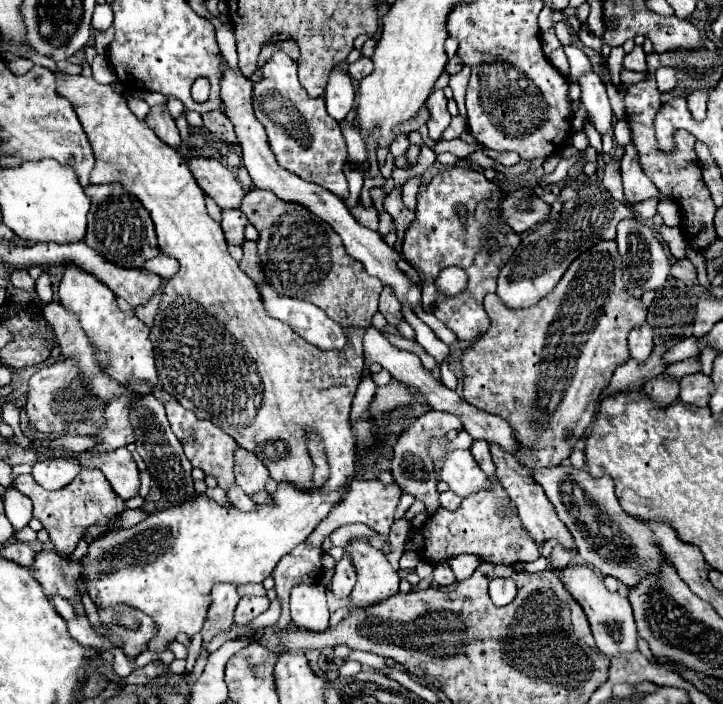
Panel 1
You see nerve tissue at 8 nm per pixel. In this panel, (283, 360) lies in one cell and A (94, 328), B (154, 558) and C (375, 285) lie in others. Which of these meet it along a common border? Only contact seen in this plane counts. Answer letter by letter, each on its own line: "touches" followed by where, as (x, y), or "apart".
A: touches (153, 355)
B: touches (296, 484)
C: touches (355, 325)

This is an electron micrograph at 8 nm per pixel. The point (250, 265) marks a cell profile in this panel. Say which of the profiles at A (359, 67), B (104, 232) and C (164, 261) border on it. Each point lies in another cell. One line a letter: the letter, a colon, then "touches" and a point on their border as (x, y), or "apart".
A: apart
B: apart
C: apart

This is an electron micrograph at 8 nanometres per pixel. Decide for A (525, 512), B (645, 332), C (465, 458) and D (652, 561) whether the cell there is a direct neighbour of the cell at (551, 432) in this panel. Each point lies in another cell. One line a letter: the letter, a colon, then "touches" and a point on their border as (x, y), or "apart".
A: touches (520, 463)
B: touches (627, 338)
C: apart
D: touches (548, 467)

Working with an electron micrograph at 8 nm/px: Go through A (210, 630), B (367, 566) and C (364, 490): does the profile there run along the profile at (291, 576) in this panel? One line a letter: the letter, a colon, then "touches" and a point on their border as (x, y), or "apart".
A: apart
B: apart
C: touches (313, 547)

